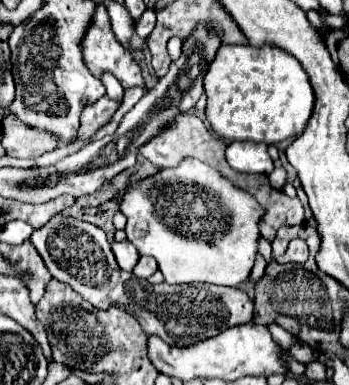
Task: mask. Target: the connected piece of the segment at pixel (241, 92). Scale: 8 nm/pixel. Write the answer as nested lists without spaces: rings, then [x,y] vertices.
[[[223,45],[205,75],[205,93],[207,121],[225,141],[257,141],[271,145],[287,137],[297,137],[301,129],[305,129],[313,111],[313,89],[305,69],[291,53],[273,45]]]

